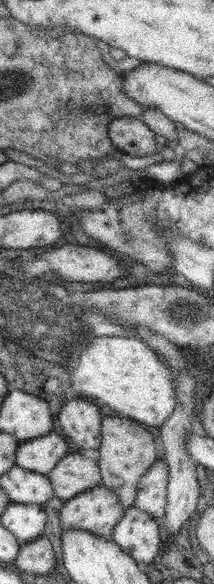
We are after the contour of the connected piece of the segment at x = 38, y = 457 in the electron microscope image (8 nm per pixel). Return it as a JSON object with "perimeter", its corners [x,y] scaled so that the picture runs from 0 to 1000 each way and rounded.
{"perimeter":[[[238,738],[210,747],[98,757],[75,774],[75,796],[224,813],[318,776],[322,760],[299,748]]]}

